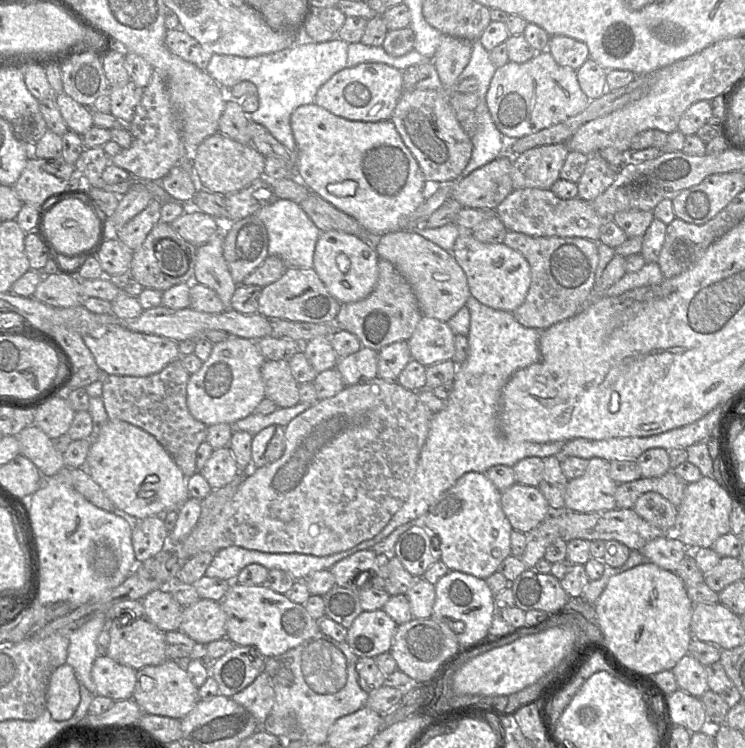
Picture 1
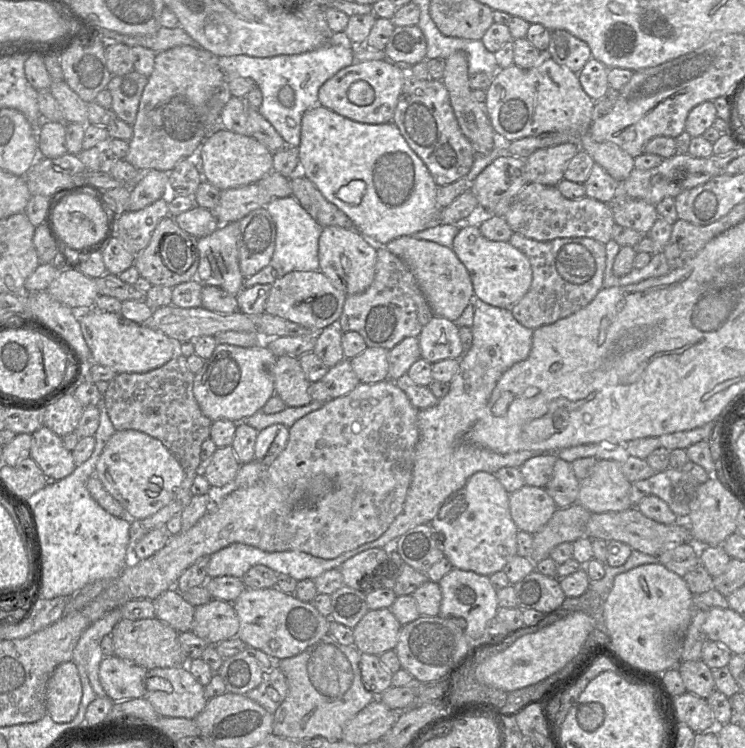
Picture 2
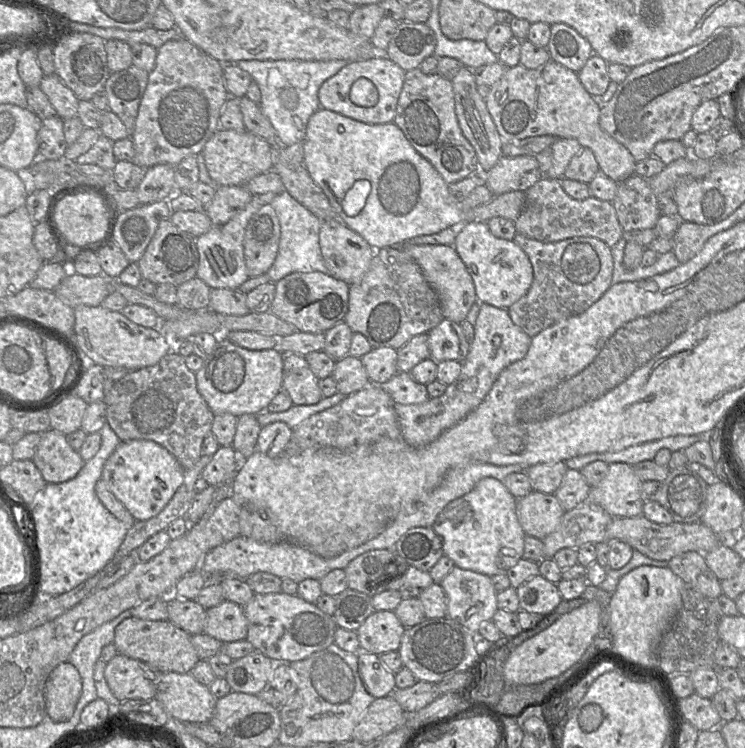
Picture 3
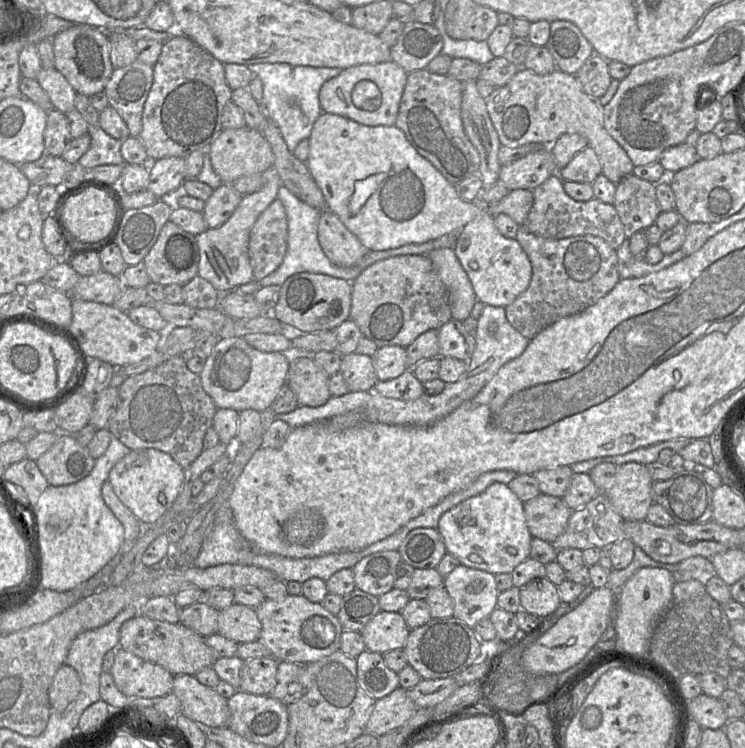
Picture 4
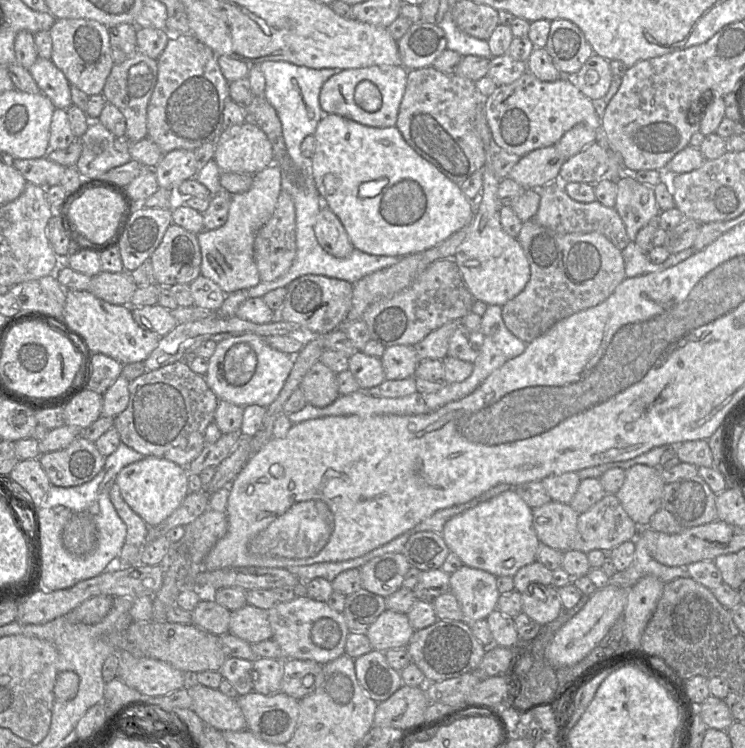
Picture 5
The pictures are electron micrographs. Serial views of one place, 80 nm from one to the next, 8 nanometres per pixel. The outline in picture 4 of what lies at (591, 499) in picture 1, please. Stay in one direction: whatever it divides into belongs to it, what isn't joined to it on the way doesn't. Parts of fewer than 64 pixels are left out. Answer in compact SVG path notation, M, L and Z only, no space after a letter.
M628 462L616 465L614 484L604 493L625 521L645 520L652 498L653 479L646 465Z

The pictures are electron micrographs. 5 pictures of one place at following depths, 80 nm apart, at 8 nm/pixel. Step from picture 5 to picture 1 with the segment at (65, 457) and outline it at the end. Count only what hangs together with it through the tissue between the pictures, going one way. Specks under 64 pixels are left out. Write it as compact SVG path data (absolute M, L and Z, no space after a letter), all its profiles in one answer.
M30 425L22 429L16 436L20 444L20 454L30 459L44 478L50 478L64 467L63 453L57 451L40 428Z

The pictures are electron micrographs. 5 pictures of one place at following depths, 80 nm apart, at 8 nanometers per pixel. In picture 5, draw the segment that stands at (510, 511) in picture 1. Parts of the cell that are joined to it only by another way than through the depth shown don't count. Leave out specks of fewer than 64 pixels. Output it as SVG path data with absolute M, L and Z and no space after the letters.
M551 500L532 509L533 526L540 541L553 549L571 549L579 514L569 505Z

